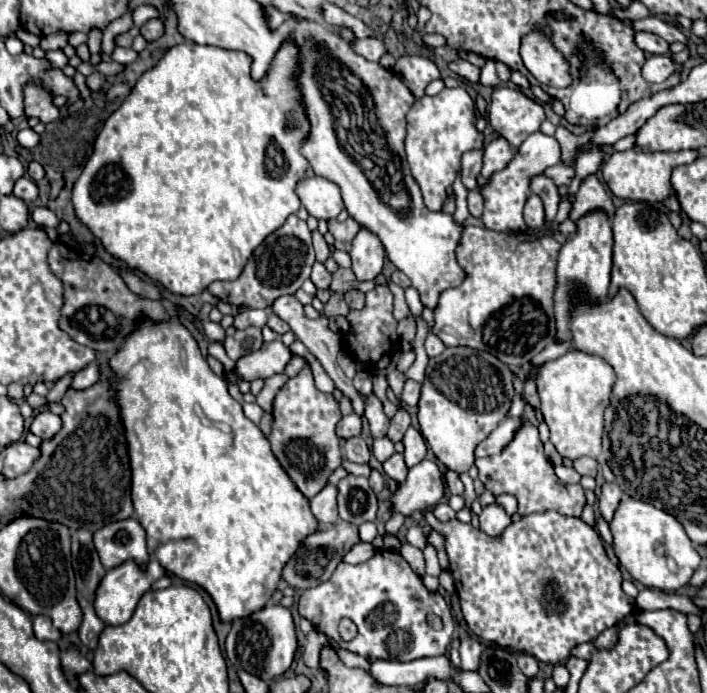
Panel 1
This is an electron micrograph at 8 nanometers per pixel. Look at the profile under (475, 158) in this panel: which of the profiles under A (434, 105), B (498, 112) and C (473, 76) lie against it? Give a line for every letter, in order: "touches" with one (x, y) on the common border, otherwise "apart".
A: touches (468, 151)
B: apart
C: apart

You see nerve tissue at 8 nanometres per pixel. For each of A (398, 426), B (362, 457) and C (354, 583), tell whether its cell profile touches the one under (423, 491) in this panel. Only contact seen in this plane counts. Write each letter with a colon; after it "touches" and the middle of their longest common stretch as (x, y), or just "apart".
A: apart
B: apart
C: apart

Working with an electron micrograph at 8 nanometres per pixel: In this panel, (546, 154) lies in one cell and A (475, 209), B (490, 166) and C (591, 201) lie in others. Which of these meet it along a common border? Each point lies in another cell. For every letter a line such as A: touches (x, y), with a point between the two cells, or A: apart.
A: touches (483, 203)
B: touches (501, 169)
C: apart

